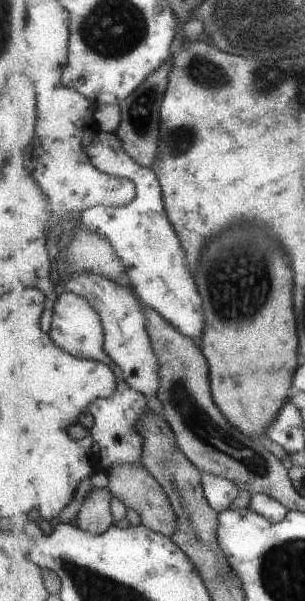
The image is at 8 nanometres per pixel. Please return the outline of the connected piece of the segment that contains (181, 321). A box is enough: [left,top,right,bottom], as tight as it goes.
[78,130,205,348]

